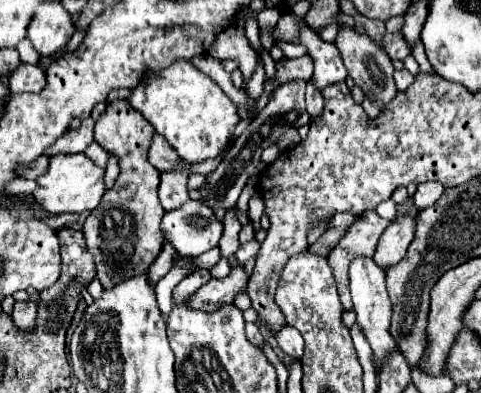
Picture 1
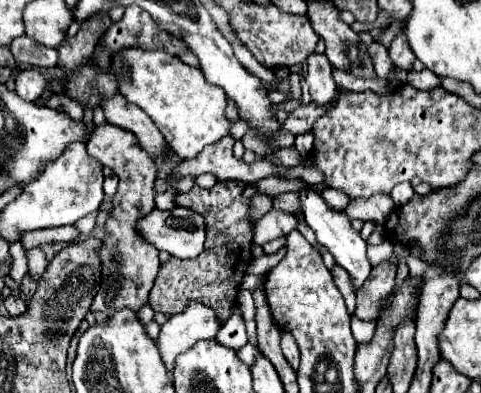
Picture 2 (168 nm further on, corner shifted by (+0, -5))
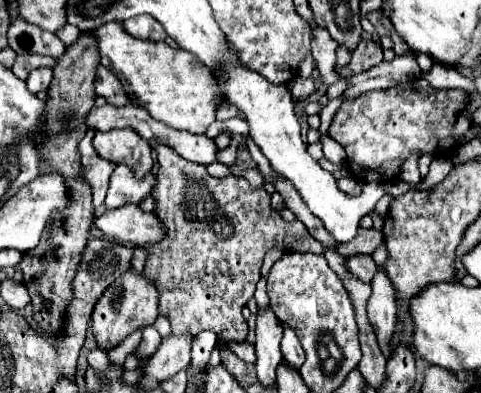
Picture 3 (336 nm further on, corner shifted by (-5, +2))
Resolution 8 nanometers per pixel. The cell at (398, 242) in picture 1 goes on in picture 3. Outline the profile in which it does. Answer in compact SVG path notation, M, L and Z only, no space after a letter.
M377 271L377 275L371 281L371 287L373 287L373 293L367 303L367 313L369 313L369 321L375 329L379 349L389 359L393 355L391 339L397 333L395 331L395 323L397 323L395 289L383 271Z

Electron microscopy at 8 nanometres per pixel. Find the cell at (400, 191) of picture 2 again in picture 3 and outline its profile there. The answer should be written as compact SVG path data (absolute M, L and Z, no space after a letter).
M411 153L409 159L405 159L405 163L401 165L401 173L399 173L399 177L401 177L403 181L413 183L413 185L421 181L421 173L419 173L419 165L417 165L419 157L421 157L419 153Z

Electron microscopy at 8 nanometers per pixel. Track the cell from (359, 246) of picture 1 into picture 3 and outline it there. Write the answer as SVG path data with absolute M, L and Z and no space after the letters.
M367 254L351 256L347 261L347 268L351 269L351 273L355 273L355 277L359 277L365 283L369 283L378 271L378 266L372 256Z

